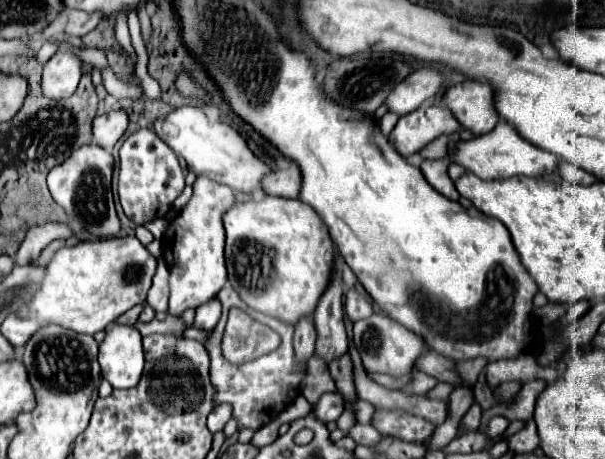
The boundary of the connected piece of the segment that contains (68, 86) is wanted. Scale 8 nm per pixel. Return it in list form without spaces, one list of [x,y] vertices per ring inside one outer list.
[[[57,51],[43,67],[43,93],[51,99],[63,99],[75,93],[81,71],[81,59],[73,51]]]

